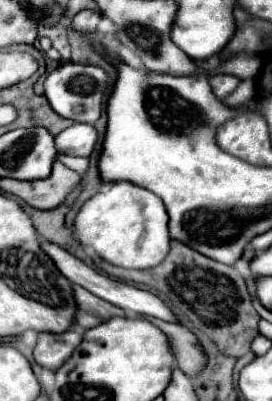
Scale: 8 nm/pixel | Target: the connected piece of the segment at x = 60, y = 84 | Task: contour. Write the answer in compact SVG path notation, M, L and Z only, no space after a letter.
M53 49L47 53L51 59L59 61L59 67L53 69L45 83L43 83L43 95L47 97L51 109L65 117L71 119L75 123L95 123L105 107L105 97L111 89L109 81L107 81L107 73L101 67L95 65L79 65L79 63L71 63L71 61L63 61L59 53L55 53Z

